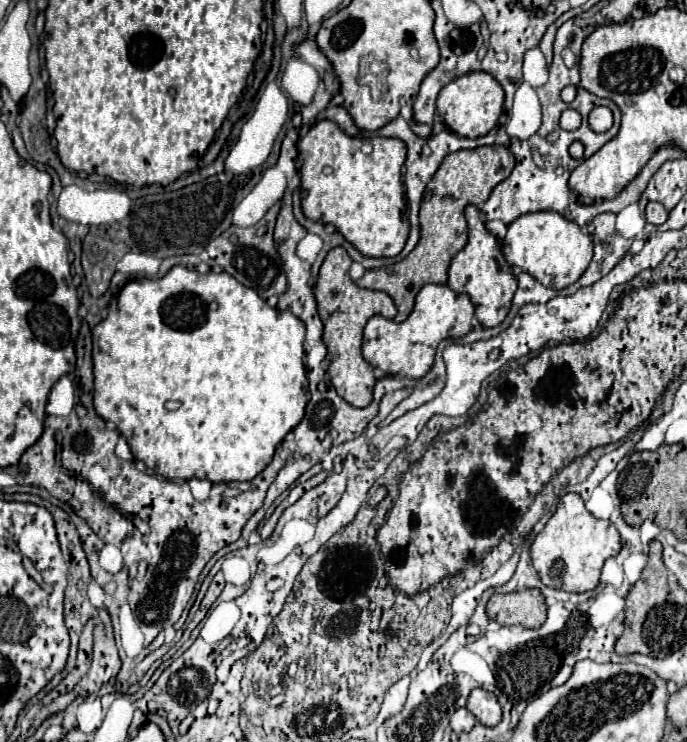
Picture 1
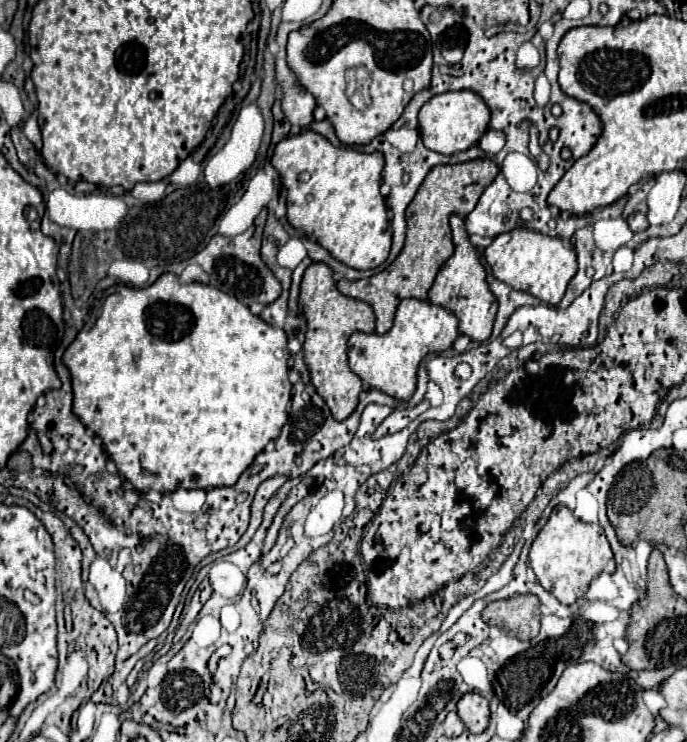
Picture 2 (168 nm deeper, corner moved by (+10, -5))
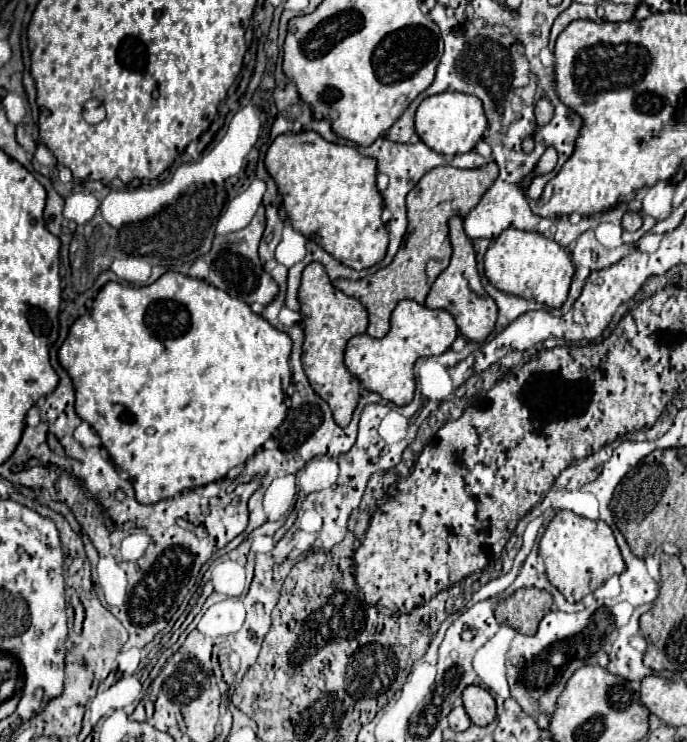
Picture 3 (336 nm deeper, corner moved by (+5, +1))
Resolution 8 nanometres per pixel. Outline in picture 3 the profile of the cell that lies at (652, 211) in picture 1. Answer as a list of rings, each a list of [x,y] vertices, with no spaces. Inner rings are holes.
[[[627,212],[625,216],[623,216],[623,220],[621,220],[621,226],[623,226],[623,230],[627,230],[627,232],[635,232],[635,230],[639,230],[641,228],[641,216],[639,214],[635,214],[635,212]]]

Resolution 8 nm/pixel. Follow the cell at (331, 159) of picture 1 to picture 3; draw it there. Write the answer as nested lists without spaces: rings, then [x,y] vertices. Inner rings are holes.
[[[315,132],[283,134],[265,154],[265,168],[279,188],[291,226],[317,242],[341,264],[363,270],[385,258],[389,234],[381,222],[383,198],[375,186],[377,162],[361,156],[353,146],[339,146]]]

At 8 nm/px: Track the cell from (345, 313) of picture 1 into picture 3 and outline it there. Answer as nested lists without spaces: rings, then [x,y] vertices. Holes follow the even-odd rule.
[[[311,262],[303,270],[301,288],[299,288],[299,304],[301,304],[301,318],[305,328],[305,342],[303,342],[303,370],[309,378],[311,388],[329,404],[331,398],[331,412],[333,420],[345,428],[351,422],[351,414],[357,408],[359,380],[345,368],[343,352],[349,338],[363,334],[367,330],[367,312],[363,304],[341,290],[333,288],[325,268],[319,262]]]

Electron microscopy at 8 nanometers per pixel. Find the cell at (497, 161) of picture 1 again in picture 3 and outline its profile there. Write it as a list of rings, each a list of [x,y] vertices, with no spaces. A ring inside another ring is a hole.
[[[489,162],[477,170],[459,170],[453,166],[439,166],[429,170],[417,186],[407,194],[407,234],[399,252],[387,268],[377,270],[373,276],[363,280],[333,280],[331,284],[339,288],[343,294],[357,298],[367,314],[369,326],[367,334],[373,338],[383,338],[389,332],[389,316],[397,302],[409,298],[419,304],[425,302],[435,278],[449,266],[451,258],[451,242],[449,242],[449,226],[447,220],[451,216],[467,216],[481,200],[481,196],[491,188],[499,174],[495,162]]]

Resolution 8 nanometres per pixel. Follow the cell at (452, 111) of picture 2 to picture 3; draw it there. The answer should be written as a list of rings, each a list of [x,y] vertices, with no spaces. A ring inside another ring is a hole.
[[[443,92],[425,98],[415,114],[415,132],[431,150],[437,154],[465,154],[475,148],[475,144],[483,138],[487,128],[487,120],[483,114],[483,106],[479,98],[461,94],[461,92]]]

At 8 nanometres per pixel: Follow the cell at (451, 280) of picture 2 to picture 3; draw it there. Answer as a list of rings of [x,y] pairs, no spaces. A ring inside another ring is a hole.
[[[453,216],[449,220],[449,240],[453,246],[453,256],[451,256],[451,264],[437,276],[437,280],[431,286],[431,292],[425,300],[427,308],[441,308],[447,310],[457,326],[459,332],[473,342],[485,342],[487,336],[493,332],[495,328],[495,320],[497,320],[497,304],[493,298],[487,296],[487,292],[481,286],[481,278],[477,272],[477,264],[475,264],[475,250],[471,240],[467,238],[467,234],[463,232],[463,220],[459,216]]]

